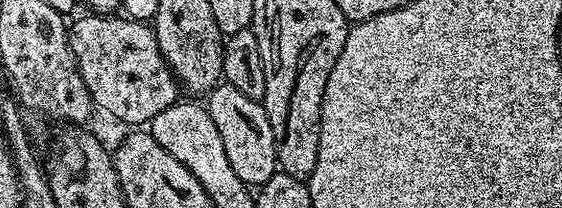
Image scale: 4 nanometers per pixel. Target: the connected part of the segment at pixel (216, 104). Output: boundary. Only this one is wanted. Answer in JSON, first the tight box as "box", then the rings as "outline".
{"box":[208,84,278,188],"outline":[[[219,84],[208,95],[208,109],[212,124],[216,124],[216,132],[220,132],[224,156],[228,156],[228,164],[232,164],[236,176],[240,176],[240,180],[251,188],[263,186],[278,170],[274,133],[266,115],[266,107],[236,92],[236,88]]]}

